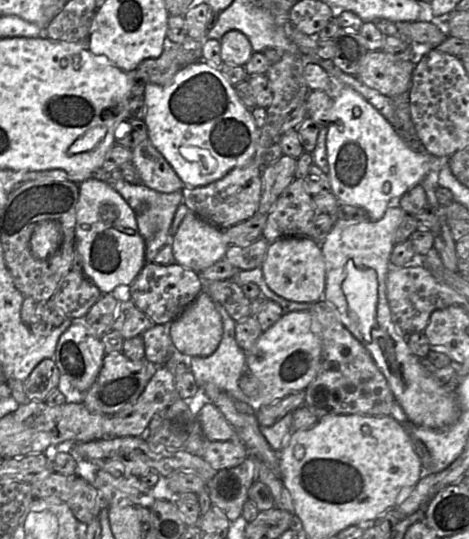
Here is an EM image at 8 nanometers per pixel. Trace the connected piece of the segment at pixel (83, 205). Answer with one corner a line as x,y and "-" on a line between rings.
90,178
79,184
75,235
83,272
103,294
119,285
130,286
147,263
146,242
139,233
136,213
107,182

